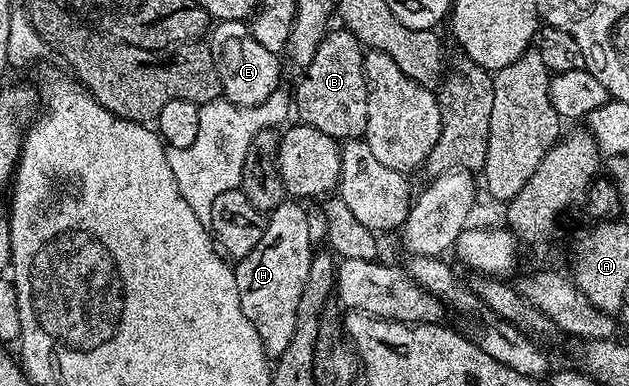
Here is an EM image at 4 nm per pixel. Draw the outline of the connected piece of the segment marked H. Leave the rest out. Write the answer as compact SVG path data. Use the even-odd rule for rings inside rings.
M286 199L269 214L263 237L235 266L244 315L253 322L267 356L276 359L288 349L298 326L300 298L308 281L314 246L308 236L305 206Z

